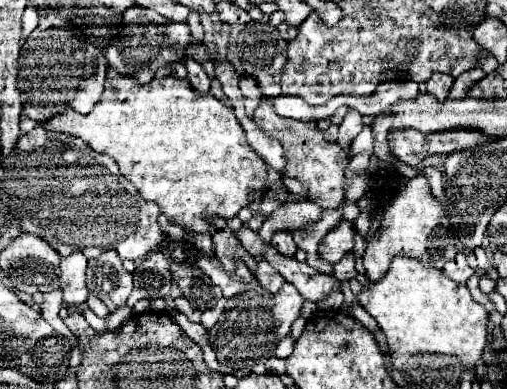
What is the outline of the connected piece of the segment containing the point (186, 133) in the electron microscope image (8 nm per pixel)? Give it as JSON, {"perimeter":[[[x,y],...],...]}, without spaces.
{"perimeter":[[[107,69],[105,91],[99,103],[87,115],[71,115],[63,111],[53,119],[47,119],[45,129],[55,133],[67,133],[85,141],[95,153],[109,155],[121,169],[121,175],[129,179],[135,189],[147,199],[159,205],[161,213],[175,225],[191,229],[195,233],[207,231],[207,219],[211,215],[231,219],[241,207],[247,207],[251,197],[249,191],[263,191],[267,165],[265,161],[247,145],[245,133],[235,119],[233,109],[225,107],[211,93],[199,95],[187,79],[177,79],[173,75],[165,79],[153,79],[141,85],[131,75],[121,75],[115,69]]]}

